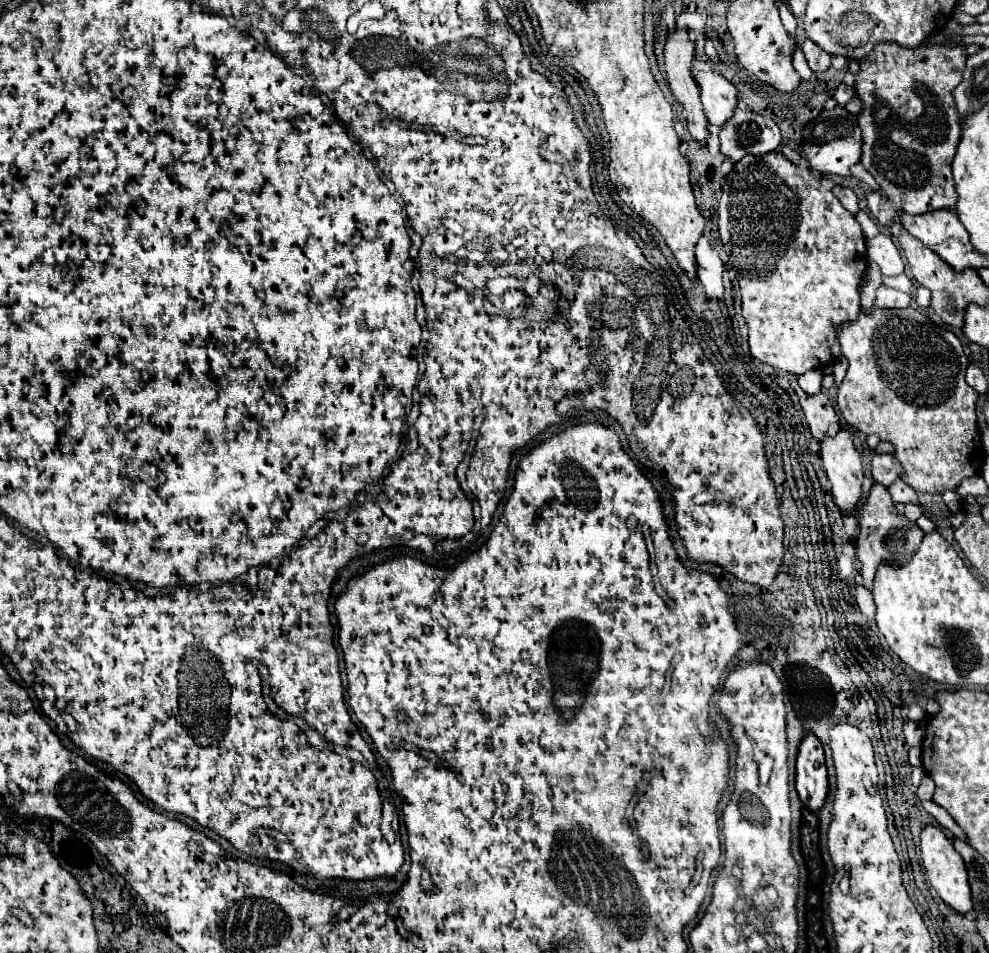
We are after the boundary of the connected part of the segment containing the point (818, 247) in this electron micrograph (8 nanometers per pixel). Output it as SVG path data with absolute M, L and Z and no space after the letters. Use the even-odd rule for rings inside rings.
M773 150L773 152L763 154L763 156L745 156L735 164L735 168L725 178L725 184L723 184L723 194L721 194L719 208L717 208L717 222L719 222L719 234L721 234L721 240L723 240L725 252L729 256L729 266L737 272L737 282L741 286L743 318L745 318L745 322L749 326L751 354L757 360L761 360L765 364L771 364L773 368L785 370L789 374L805 374L807 370L813 370L813 368L819 370L819 368L825 368L829 362L839 360L841 352L839 352L835 326L857 318L857 314L859 314L859 280L863 278L865 268L867 268L865 236L863 236L861 226L855 220L855 216L849 214L841 206L841 202L833 196L831 190L821 190L819 178L809 168L797 166L797 164L789 162L781 152Z

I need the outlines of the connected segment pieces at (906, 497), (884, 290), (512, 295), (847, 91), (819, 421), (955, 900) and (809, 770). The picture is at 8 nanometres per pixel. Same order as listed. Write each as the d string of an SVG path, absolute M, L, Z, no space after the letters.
M895 480L895 482L889 486L889 494L891 494L893 502L903 502L903 504L912 502L919 505L924 510L924 507L917 498L917 493L913 492L913 488L911 488L909 484L905 484L903 480Z
M881 284L877 288L877 300L875 300L873 308L907 308L909 302L911 302L909 294Z
M510 290L507 291L505 294L505 302L503 305L509 305L511 308L516 308L518 306L526 306L530 307L532 306L532 300L529 298L529 300L525 300L525 294L519 290Z
M841 82L841 84L837 86L835 94L833 94L833 98L837 100L839 106L845 106L845 102L849 102L853 96L855 96L855 88L853 88L853 86L847 86L845 82Z
M791 376L791 386L799 394L799 402L805 412L805 418L807 418L807 424L811 428L813 438L823 440L825 434L835 436L837 430L841 428L841 424L839 424L839 414L837 414L833 402L829 400L829 396L825 392L819 392L813 396L805 394L801 390L801 386L797 384L797 376Z
M927 824L921 832L921 862L927 870L927 878L931 882L931 886L937 890L937 894L957 912L961 914L969 914L973 910L973 902L971 902L971 890L969 890L969 882L967 882L967 870L963 864L963 858L957 854L957 850L953 848L951 840L943 834L943 830L939 826Z
M807 734L801 740L799 756L797 756L795 786L801 802L809 810L819 812L825 806L825 800L829 794L829 778L827 778L821 742L813 734Z

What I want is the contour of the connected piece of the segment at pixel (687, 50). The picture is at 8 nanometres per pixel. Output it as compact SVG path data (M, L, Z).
M675 28L673 32L667 34L665 40L665 72L667 72L667 82L675 98L683 104L685 114L687 114L687 124L689 132L695 140L705 142L707 140L707 118L701 106L701 90L697 90L697 82L693 82L693 60L695 60L695 44L689 38L689 30L685 28Z

